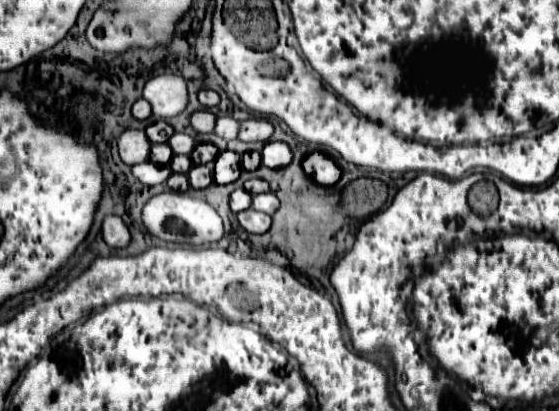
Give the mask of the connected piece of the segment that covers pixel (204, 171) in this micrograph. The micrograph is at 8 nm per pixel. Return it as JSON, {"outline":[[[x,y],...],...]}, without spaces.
{"outline":[[[206,164],[206,166],[192,166],[190,172],[188,172],[188,180],[192,184],[192,188],[208,188],[212,182],[214,182],[214,176],[212,176],[212,164]]]}

